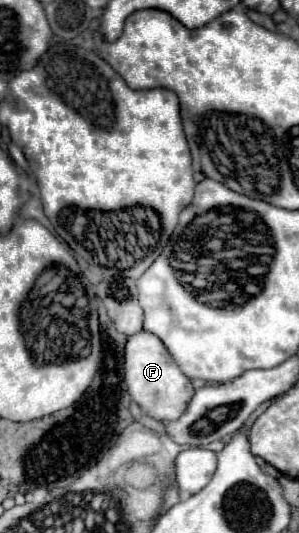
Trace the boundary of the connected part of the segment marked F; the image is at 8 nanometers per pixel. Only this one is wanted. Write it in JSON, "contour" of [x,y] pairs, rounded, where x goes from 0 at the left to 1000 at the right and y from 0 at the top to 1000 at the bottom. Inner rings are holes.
{"contour":[[[468,621],[441,632],[428,632],[415,670],[421,670],[415,711],[428,722],[435,745],[502,782],[515,782],[528,790],[595,786],[615,775],[622,756],[635,752],[649,726],[642,726],[635,707],[615,707],[615,700],[602,700],[602,689],[589,685],[589,677],[575,677],[575,666],[562,662],[562,655],[548,655],[548,644],[515,625]]]}

